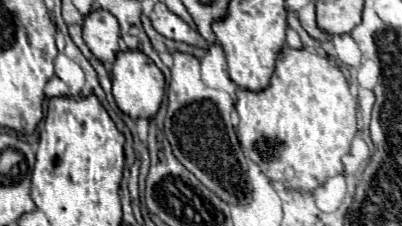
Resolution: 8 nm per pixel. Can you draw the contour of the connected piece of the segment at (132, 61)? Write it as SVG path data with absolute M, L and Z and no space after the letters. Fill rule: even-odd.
M128 50L120 52L114 62L114 78L112 78L112 96L118 104L118 108L138 120L138 118L154 118L162 98L164 98L164 74L156 68L156 64L144 56L140 50Z

